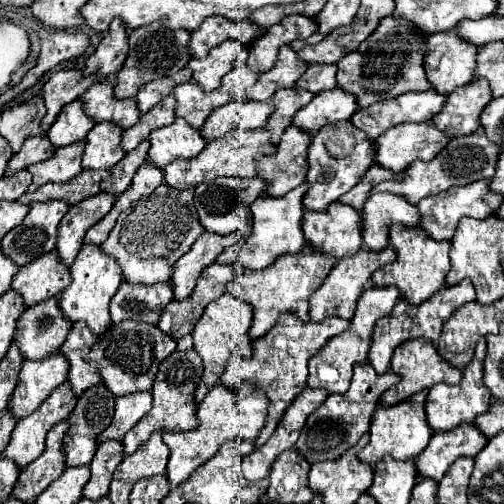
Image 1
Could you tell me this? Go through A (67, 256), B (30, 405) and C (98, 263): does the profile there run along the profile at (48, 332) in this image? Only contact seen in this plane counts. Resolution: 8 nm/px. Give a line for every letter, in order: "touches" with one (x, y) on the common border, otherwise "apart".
A: apart
B: touches (41, 358)
C: touches (61, 312)

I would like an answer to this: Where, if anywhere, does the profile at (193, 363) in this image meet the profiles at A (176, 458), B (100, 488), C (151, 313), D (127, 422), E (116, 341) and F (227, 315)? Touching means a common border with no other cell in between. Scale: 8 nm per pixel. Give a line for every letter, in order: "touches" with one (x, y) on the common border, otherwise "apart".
A: touches (187, 430)
B: touches (122, 448)
C: apart
D: touches (142, 417)
E: touches (158, 367)
F: touches (200, 377)

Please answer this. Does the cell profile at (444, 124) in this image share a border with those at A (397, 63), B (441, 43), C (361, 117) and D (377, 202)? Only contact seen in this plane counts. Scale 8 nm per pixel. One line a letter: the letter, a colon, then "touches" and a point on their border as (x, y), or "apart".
A: apart
B: touches (461, 86)
C: touches (441, 108)
D: apart

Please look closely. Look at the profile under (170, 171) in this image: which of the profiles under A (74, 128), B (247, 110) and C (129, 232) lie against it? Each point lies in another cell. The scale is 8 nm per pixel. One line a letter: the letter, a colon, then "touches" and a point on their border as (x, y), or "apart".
A: apart
B: touches (236, 129)
C: touches (177, 189)

